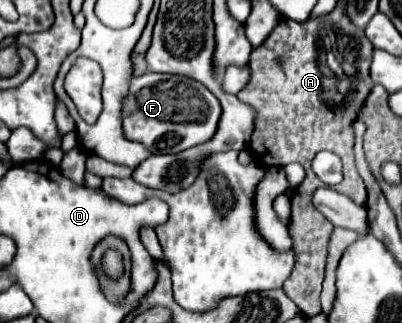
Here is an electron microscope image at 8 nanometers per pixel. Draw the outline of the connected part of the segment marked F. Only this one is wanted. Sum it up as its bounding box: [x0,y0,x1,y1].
[123,74,219,154]

